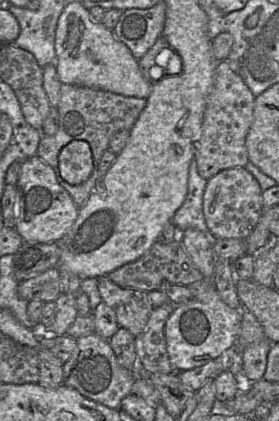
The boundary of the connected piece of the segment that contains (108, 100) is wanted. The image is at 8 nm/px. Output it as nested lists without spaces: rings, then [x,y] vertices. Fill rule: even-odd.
[[[61,85],[60,99],[57,106],[60,116],[59,129],[52,136],[42,137],[38,146],[37,156],[53,168],[58,183],[71,195],[78,209],[84,207],[100,182],[98,175],[99,165],[104,152],[109,149],[112,136],[120,130],[131,130],[145,108],[146,103],[147,100],[144,98],[123,96],[85,86]],[[73,140],[88,142],[93,154],[93,172],[90,178],[82,185],[70,185],[61,177],[59,171],[59,154]]]

